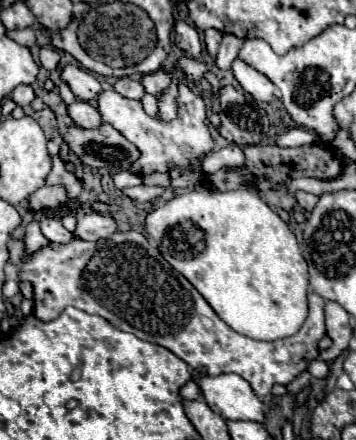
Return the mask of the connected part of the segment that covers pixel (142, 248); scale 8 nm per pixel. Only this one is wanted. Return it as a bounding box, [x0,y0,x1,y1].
[18,232,326,400]

